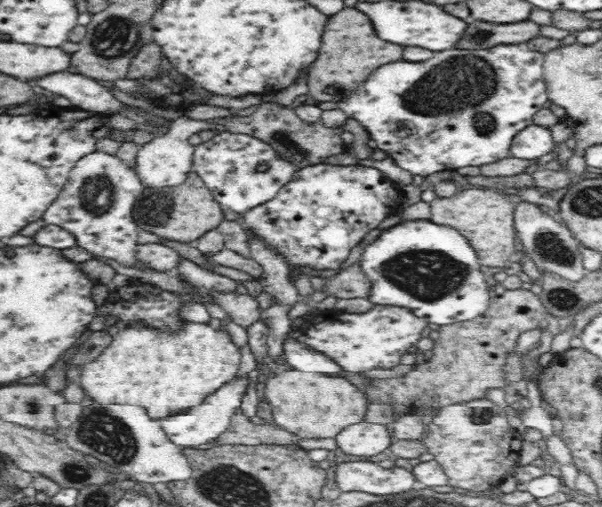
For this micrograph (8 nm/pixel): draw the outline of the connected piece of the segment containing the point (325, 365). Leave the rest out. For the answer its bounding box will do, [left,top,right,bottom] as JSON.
[283,334,341,376]

